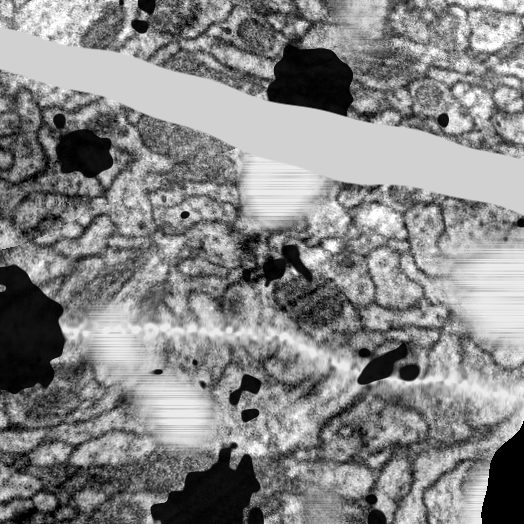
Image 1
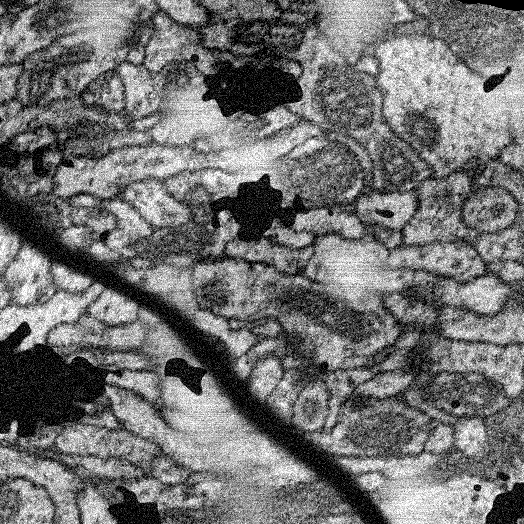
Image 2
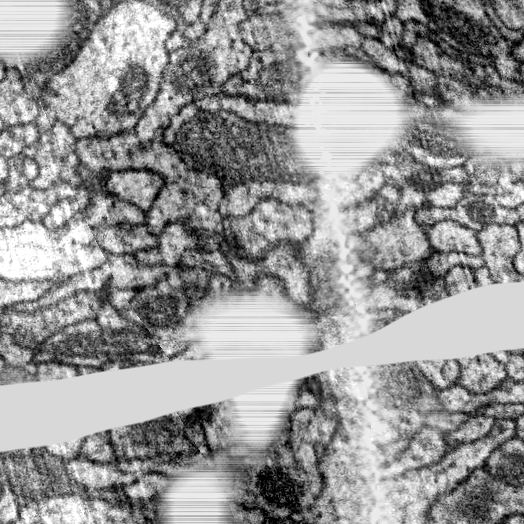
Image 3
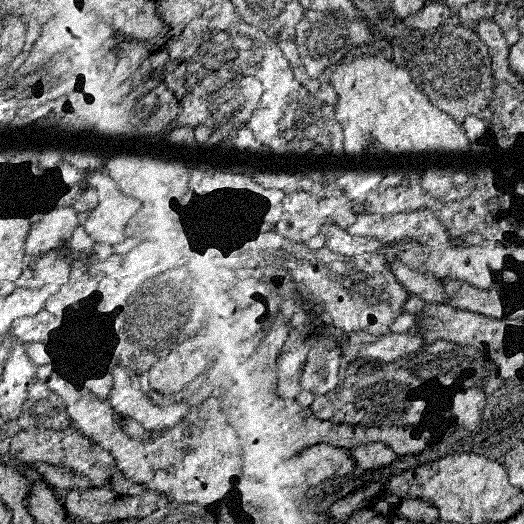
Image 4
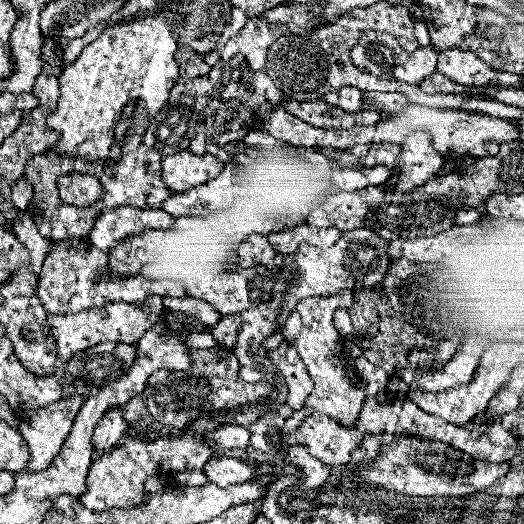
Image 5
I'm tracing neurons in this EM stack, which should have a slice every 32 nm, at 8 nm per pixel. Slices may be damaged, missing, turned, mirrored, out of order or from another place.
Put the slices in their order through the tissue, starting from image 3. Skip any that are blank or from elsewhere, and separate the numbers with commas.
3, 1, 4, 2, 5

